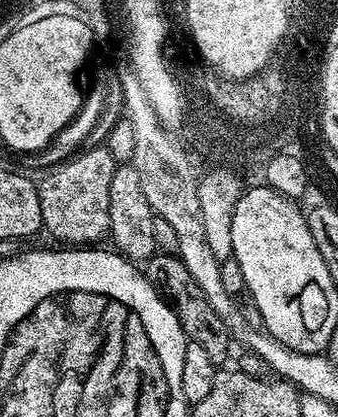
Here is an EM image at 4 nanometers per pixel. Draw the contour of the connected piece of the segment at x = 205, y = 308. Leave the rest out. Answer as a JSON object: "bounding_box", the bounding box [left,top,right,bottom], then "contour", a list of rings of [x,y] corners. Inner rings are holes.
{"bounding_box":[144,254,232,365],"contour":[[[155,254],[145,261],[144,271],[151,286],[174,309],[187,341],[190,340],[204,346],[205,353],[209,355],[214,365],[225,365],[222,363],[225,362],[226,355],[230,352],[232,333],[224,326],[224,322],[220,322],[220,318],[216,318],[216,310],[212,310],[212,306],[208,306],[208,298],[204,298],[204,290],[200,290],[200,286],[196,286],[192,274],[188,274],[188,266],[184,266],[184,262],[178,259],[177,255]]]}

